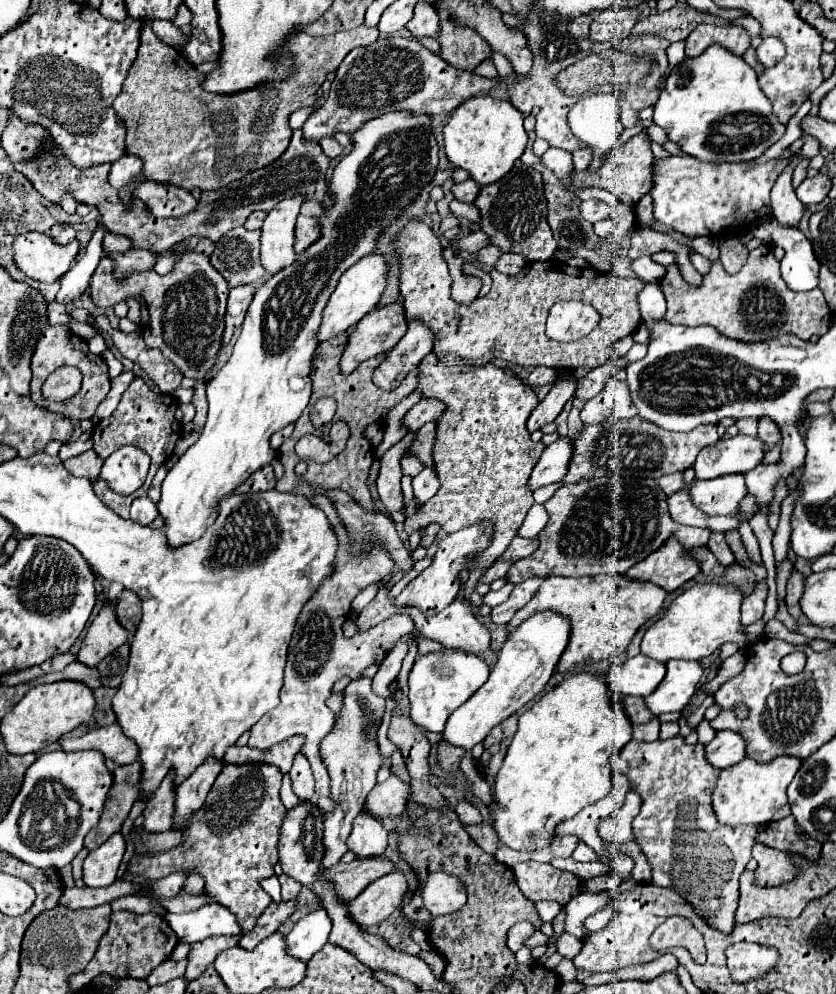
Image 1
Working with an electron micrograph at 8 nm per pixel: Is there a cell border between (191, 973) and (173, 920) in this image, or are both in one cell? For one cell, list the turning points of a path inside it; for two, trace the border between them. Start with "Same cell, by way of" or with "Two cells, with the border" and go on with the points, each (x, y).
Two cells, with the border (191, 944), (198, 943), (199, 941), (214, 936), (240, 936)

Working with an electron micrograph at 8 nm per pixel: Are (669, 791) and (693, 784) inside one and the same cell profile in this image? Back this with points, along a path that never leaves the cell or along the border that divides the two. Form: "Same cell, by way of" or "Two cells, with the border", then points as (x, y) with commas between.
Same cell, by way of (684, 792)

